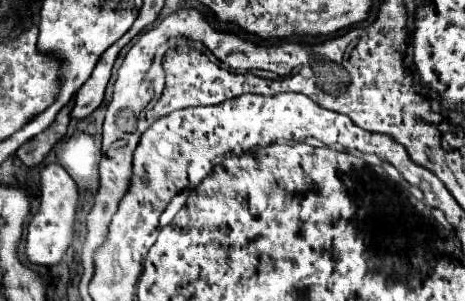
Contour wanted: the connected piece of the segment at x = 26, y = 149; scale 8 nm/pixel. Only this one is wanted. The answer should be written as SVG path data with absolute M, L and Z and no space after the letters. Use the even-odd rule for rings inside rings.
M73 98L67 106L61 108L55 122L47 130L33 136L31 140L27 140L17 150L17 156L21 158L21 162L25 162L27 166L37 166L39 162L43 162L43 158L49 154L49 150L67 134L67 126L69 126L69 120L71 120L71 116L69 116L71 110L73 110Z

